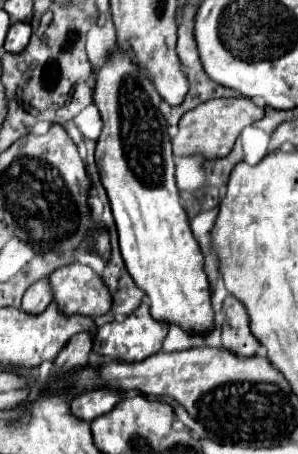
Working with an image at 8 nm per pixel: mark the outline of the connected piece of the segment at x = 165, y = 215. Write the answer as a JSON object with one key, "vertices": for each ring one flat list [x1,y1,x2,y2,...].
{"vertices":[[117,50,117,54,113,54,109,58,109,62,97,72,97,86,95,86,95,104,101,112,101,118,103,118,103,134,97,142,97,150,95,150,95,162,97,162,97,170,99,170,99,176,101,176,101,184,105,186,107,190,107,196,109,196,109,202,111,202,111,210,113,210,113,218,115,218,115,224,117,224,117,232,119,232,119,246,121,246,121,254,123,254,123,260,125,260,125,266,127,266,127,272,131,274,131,278,135,280,135,284,149,296,151,300,151,316,155,320,161,320,163,324,171,326,179,326,183,332,187,332,189,336,203,336,205,332,213,332,215,330,215,312,213,312,213,306,211,306,211,290,209,290,209,282,207,282,207,276,203,272,203,254,201,254,201,248,197,244,197,240,193,238,193,232,189,228,189,218,187,218,187,212,183,210,181,206,181,196,179,196,179,190,175,186,175,164,173,164,173,152,171,152,171,138,167,134,167,122,159,110,161,106,161,98,157,96,157,90,153,88,153,82,147,78,145,72,141,72,133,60,131,60,131,54,125,52,125,50]]}

